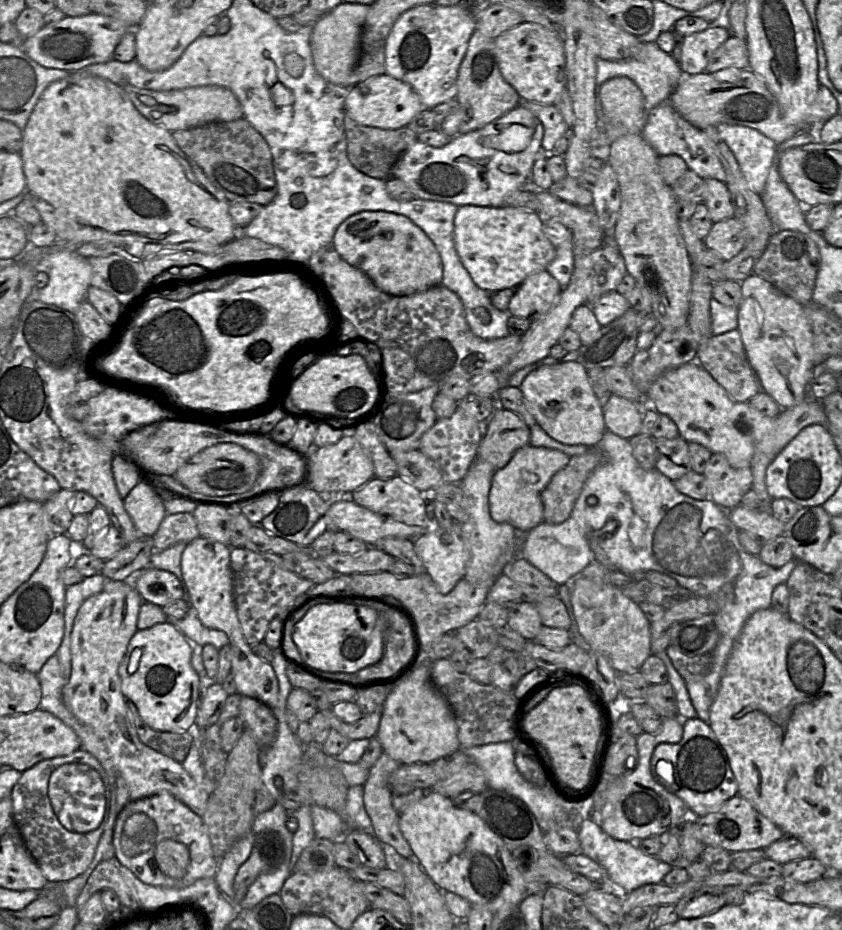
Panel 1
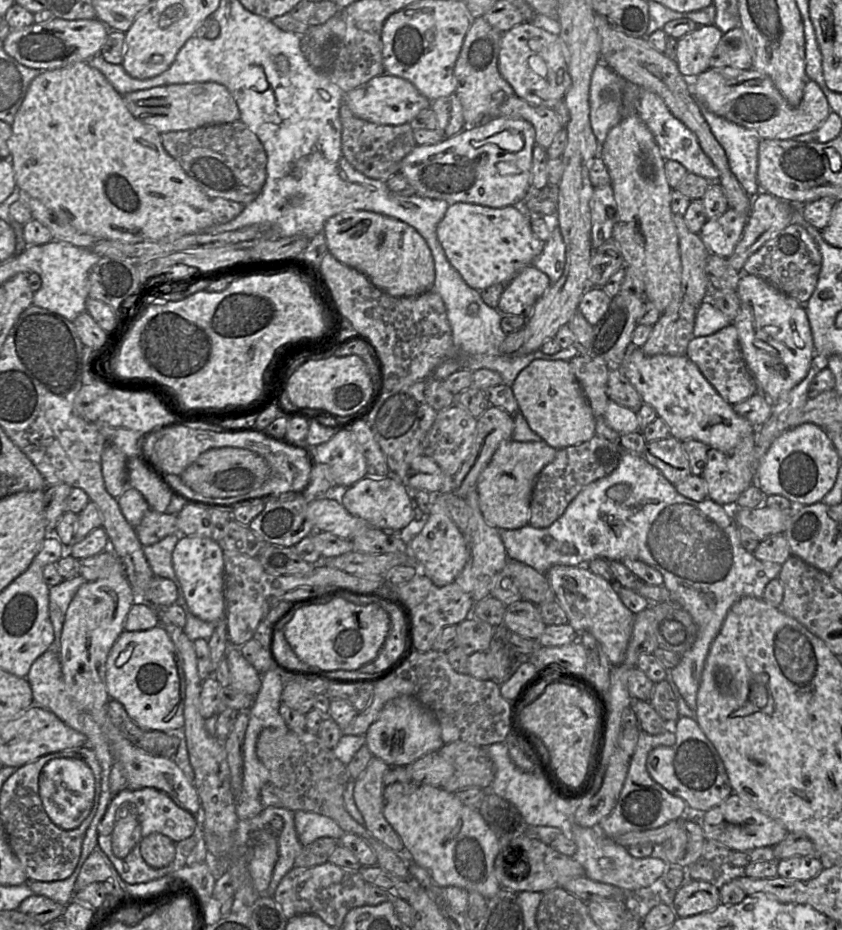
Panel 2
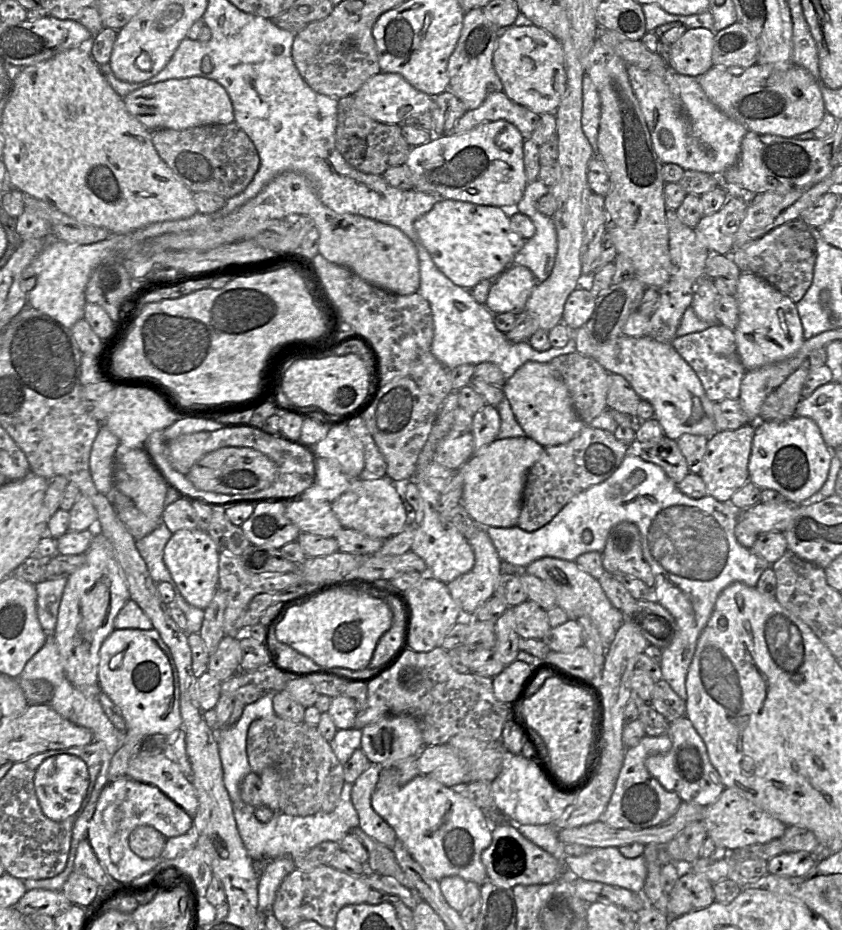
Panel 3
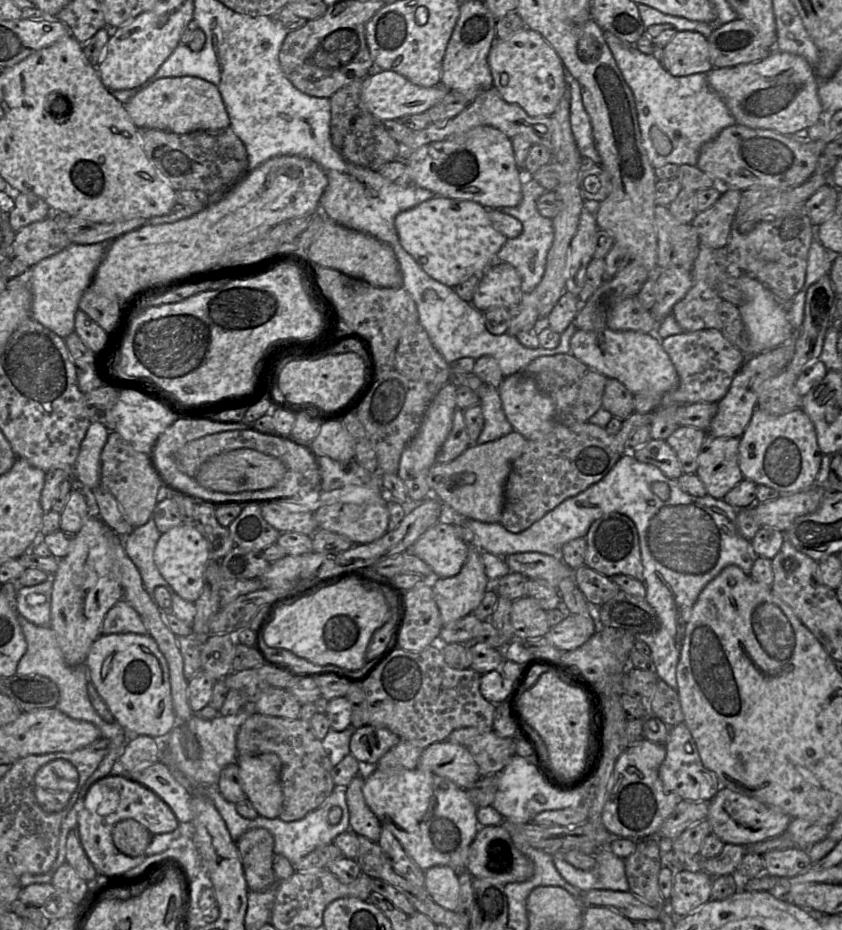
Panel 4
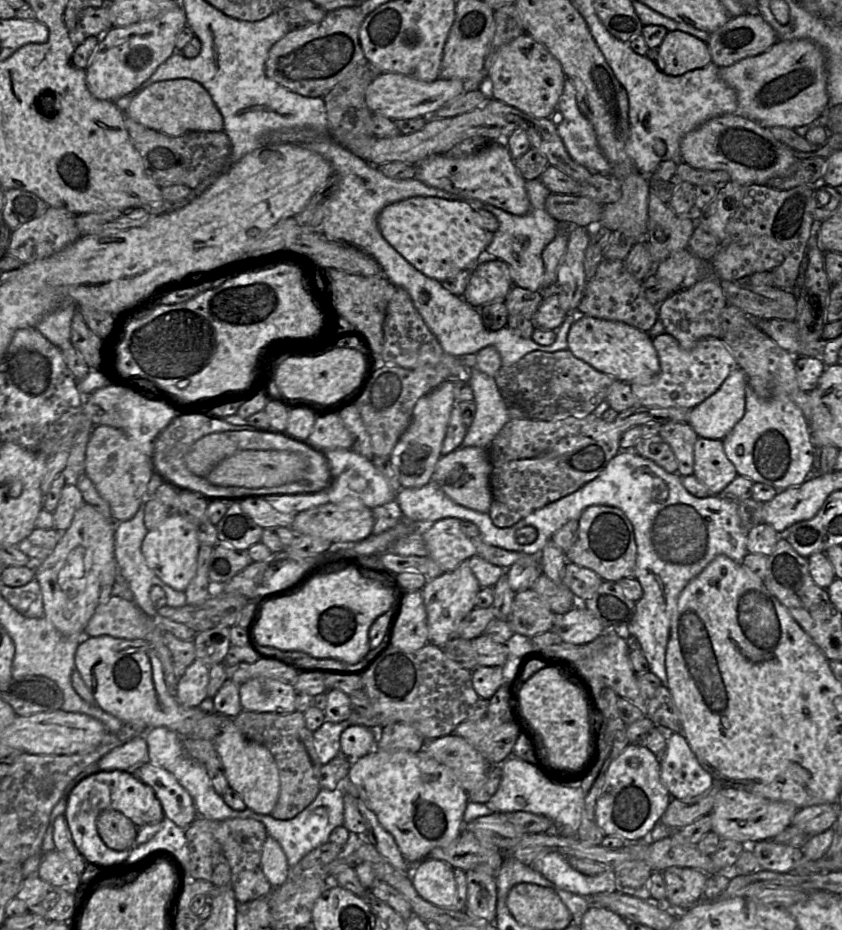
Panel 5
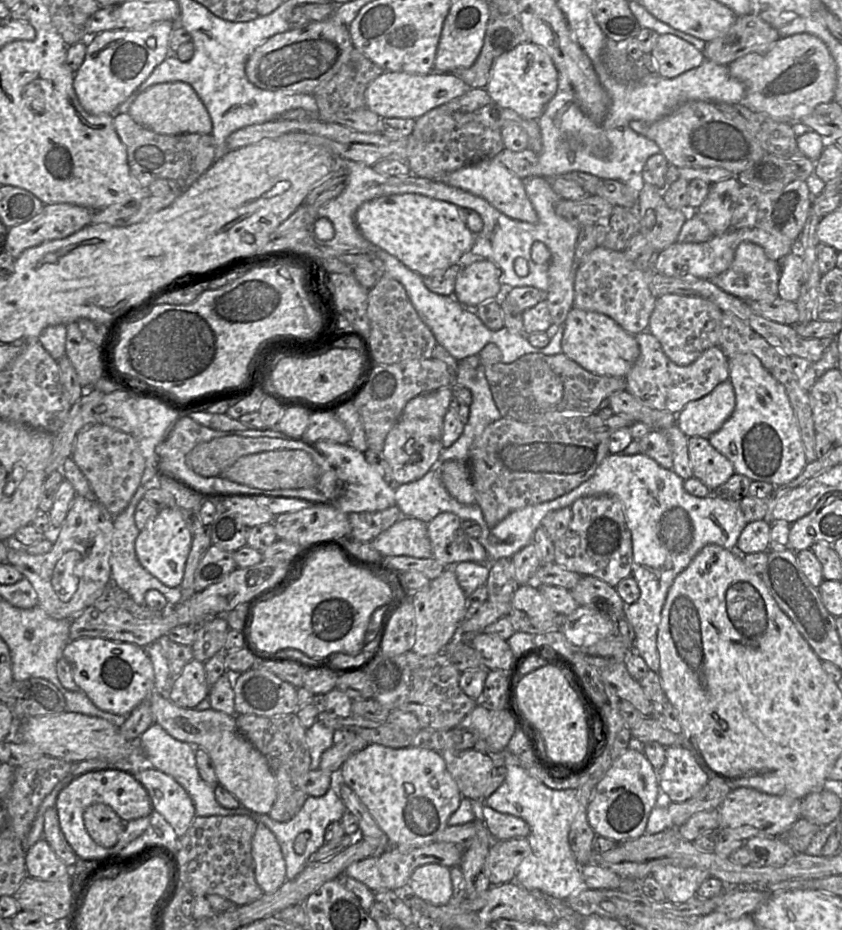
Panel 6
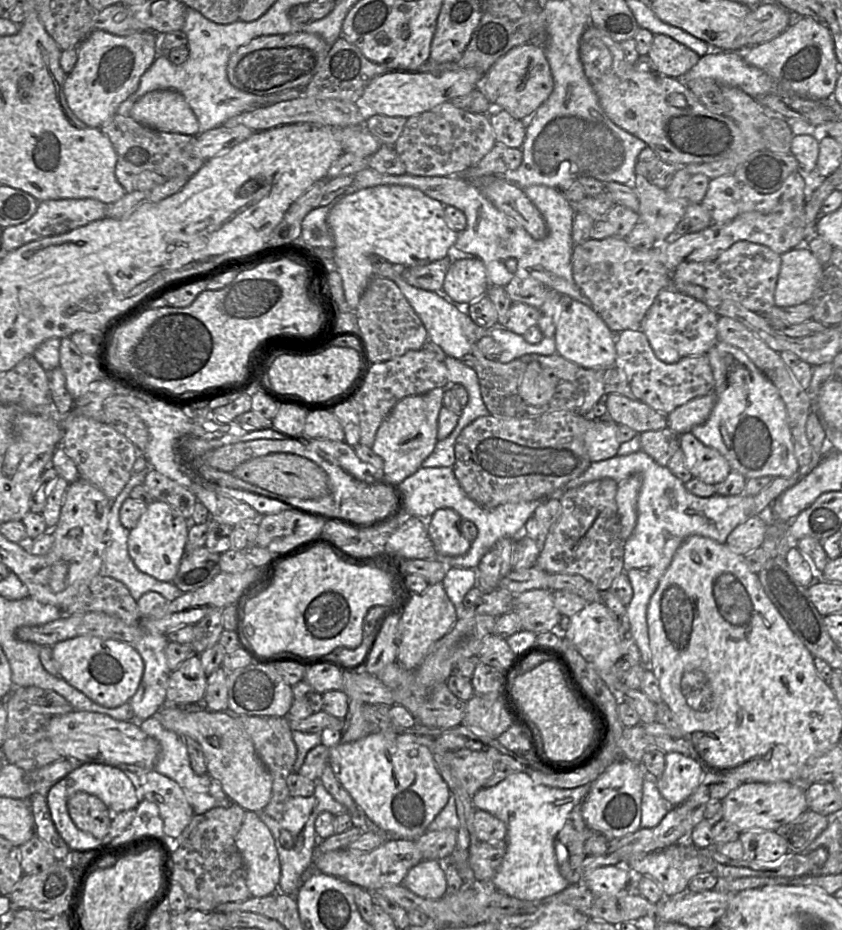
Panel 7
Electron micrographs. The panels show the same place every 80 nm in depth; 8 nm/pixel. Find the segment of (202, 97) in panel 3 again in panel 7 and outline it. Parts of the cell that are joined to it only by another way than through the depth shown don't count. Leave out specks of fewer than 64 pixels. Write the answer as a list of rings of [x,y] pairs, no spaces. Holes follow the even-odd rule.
[[[171,89],[146,93],[134,104],[130,116],[161,131],[191,136],[201,133],[198,119],[183,95]]]

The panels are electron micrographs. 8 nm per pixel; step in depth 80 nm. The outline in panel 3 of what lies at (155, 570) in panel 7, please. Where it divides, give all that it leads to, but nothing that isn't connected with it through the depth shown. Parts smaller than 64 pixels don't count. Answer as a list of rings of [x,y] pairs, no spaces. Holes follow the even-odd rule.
[[[181,529],[167,542],[163,561],[182,597],[187,603],[204,610],[211,602],[218,587],[219,549],[213,539],[200,529]]]

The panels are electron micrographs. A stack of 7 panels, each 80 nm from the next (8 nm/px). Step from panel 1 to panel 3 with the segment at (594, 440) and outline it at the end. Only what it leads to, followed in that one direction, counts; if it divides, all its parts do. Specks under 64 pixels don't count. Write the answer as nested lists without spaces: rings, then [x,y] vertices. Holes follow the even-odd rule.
[[[525,363],[506,380],[502,390],[526,437],[543,447],[568,443],[586,426],[574,410],[566,385],[549,363]]]

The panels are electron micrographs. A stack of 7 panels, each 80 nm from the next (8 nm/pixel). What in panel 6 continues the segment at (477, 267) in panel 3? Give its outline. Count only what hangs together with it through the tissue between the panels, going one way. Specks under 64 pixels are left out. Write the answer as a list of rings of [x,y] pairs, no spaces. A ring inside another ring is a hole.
[[[414,193],[381,196],[365,202],[356,211],[355,223],[365,239],[396,257],[422,277],[439,274],[458,264],[461,257],[471,251],[475,240],[475,234],[468,229],[459,215],[458,206]]]

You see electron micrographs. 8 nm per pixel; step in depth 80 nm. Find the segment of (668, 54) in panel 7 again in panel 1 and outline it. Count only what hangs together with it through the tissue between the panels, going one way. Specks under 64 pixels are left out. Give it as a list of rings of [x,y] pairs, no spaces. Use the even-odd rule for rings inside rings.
[[[712,24],[704,31],[685,36],[679,56],[679,65],[684,75],[704,72],[710,56],[729,36],[726,29]]]

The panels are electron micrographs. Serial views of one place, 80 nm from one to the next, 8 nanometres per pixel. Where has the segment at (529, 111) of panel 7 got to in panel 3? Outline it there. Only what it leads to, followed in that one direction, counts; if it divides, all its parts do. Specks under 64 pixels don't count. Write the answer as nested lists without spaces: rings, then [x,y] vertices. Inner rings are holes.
[[[520,21],[509,28],[502,29],[493,53],[493,66],[502,82],[503,92],[512,101],[535,113],[555,113],[567,87],[567,76],[563,46],[554,36],[527,21]]]

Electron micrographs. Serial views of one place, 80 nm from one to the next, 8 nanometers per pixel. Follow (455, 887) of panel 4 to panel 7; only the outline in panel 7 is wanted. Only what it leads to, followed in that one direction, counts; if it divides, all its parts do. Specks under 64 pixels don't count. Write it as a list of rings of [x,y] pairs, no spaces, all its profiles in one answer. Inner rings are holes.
[[[435,859],[422,860],[408,871],[402,885],[422,898],[441,899],[447,893],[444,863]]]

